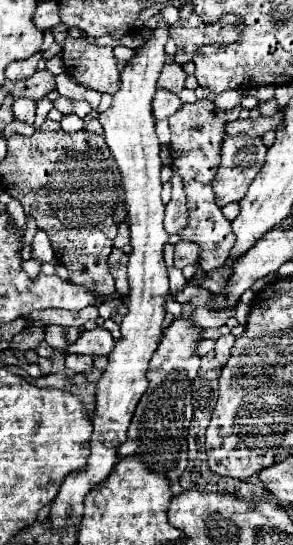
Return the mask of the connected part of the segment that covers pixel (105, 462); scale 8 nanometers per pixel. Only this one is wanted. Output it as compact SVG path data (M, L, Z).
M159 19L153 29L153 37L129 59L125 69L121 71L119 91L113 95L113 103L107 111L99 115L103 125L103 137L119 165L125 201L127 201L127 217L131 227L131 245L133 253L129 255L127 271L129 271L129 313L121 323L121 339L115 343L115 349L109 353L109 365L103 371L97 383L97 407L93 415L93 435L91 435L91 455L87 465L79 471L67 475L61 485L53 505L51 505L51 527L63 529L69 525L79 527L81 517L71 515L73 509L83 509L85 495L99 483L103 483L117 463L117 451L121 443L127 439L127 427L131 423L133 411L139 403L139 397L147 389L147 367L153 353L161 341L161 323L165 317L165 299L169 295L169 279L167 267L163 261L163 245L169 241L169 233L163 227L165 205L161 201L161 159L159 159L159 141L155 135L155 119L151 113L151 99L157 91L157 77L165 63L165 43L169 39L169 23Z

